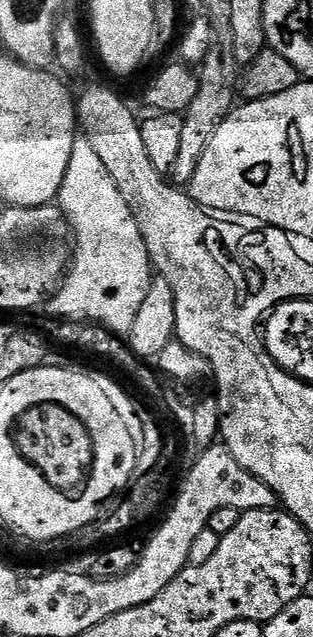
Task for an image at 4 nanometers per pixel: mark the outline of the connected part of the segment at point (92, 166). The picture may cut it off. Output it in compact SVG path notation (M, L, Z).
M78 137L73 143L71 161L67 161L67 173L56 202L69 222L71 262L55 294L48 300L48 314L62 321L88 321L116 335L128 336L131 325L135 325L135 313L139 313L139 305L143 305L143 297L147 297L149 288L151 264L147 245L143 241L143 233L139 233L139 225L135 225L131 209L127 209L127 201L123 201L123 193L119 193L111 173L107 173L91 141L83 137Z

